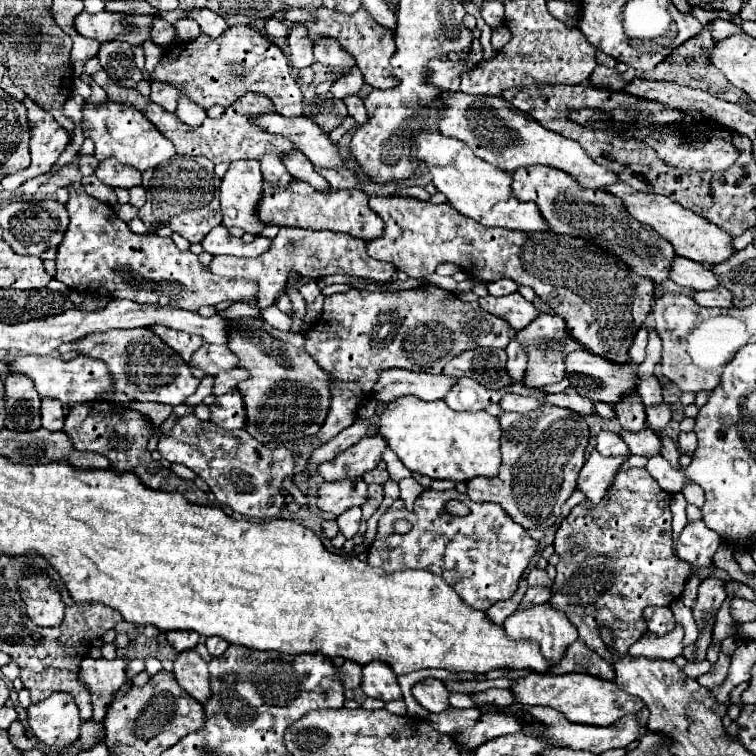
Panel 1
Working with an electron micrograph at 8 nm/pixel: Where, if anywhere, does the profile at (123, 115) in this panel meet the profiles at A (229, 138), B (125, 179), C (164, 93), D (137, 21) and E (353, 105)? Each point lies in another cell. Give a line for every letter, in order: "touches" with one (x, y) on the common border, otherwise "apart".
A: touches (147, 119)
B: touches (122, 163)
C: apart
D: apart
E: apart

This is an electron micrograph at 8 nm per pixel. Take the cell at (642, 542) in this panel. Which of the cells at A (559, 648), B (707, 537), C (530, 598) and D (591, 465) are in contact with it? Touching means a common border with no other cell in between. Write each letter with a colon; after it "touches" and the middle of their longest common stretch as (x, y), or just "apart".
A: touches (566, 616)
B: touches (681, 559)
C: touches (549, 594)
D: touches (605, 494)

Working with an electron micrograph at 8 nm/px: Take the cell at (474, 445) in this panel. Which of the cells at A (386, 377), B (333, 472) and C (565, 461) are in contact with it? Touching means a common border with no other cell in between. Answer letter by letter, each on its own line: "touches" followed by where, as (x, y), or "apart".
A: touches (416, 397)
B: touches (384, 438)
C: touches (500, 454)

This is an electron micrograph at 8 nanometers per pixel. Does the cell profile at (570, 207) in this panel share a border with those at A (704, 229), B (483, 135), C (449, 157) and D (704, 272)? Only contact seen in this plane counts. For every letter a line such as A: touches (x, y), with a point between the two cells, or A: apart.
A: touches (642, 222)
B: touches (563, 171)
C: touches (529, 201)
D: touches (671, 266)

